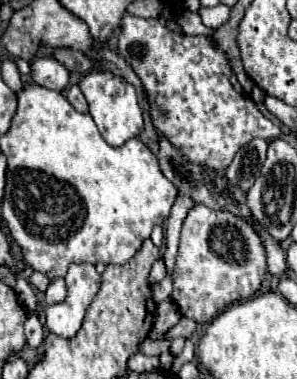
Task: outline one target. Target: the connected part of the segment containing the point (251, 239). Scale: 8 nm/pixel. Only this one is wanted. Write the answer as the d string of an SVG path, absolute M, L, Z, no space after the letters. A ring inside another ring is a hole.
M194 205L180 233L180 249L174 269L172 301L184 317L192 317L196 323L210 323L232 303L250 299L262 287L262 279L268 273L266 251L262 239L248 221L236 217L230 211L208 209L206 205ZM216 227L216 241L214 241Z

